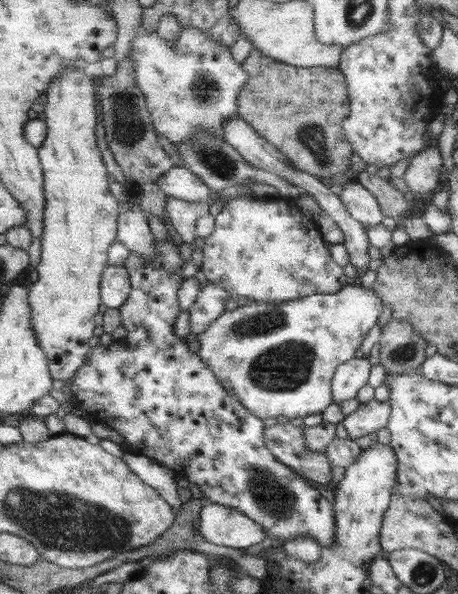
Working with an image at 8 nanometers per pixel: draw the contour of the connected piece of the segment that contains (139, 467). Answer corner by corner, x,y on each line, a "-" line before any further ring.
125,453
123,460
138,474
148,485
154,486
161,496
169,503
175,511
182,507
180,495
178,495
178,483
176,473
158,463
155,459
139,454

